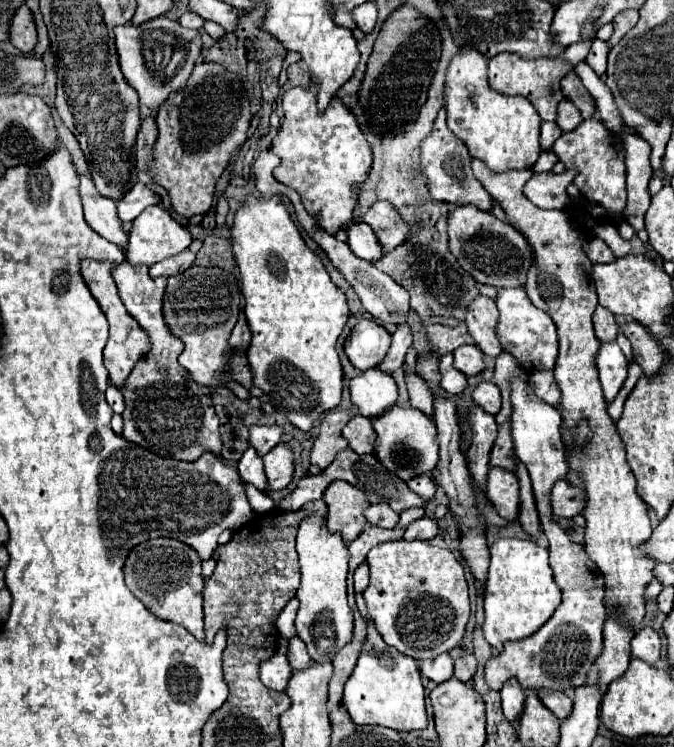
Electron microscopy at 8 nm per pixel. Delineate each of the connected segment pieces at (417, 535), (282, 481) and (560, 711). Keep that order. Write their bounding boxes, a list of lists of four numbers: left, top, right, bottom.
[[405,517,439,541],[263,443,295,491],[539,691,573,719]]

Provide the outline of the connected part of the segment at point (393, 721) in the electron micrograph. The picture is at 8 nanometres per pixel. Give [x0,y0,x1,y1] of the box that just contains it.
[343,595,427,731]

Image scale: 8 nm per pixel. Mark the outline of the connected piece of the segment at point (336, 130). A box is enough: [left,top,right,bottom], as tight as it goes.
[271,87,373,235]

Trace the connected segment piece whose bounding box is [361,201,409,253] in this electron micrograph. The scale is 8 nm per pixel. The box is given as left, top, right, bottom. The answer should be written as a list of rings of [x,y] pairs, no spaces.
[[[377,201],[361,219],[381,239],[385,253],[389,253],[397,245],[401,245],[409,233],[409,227],[405,225],[401,215],[397,213],[397,209],[393,209],[393,205],[389,201]]]

